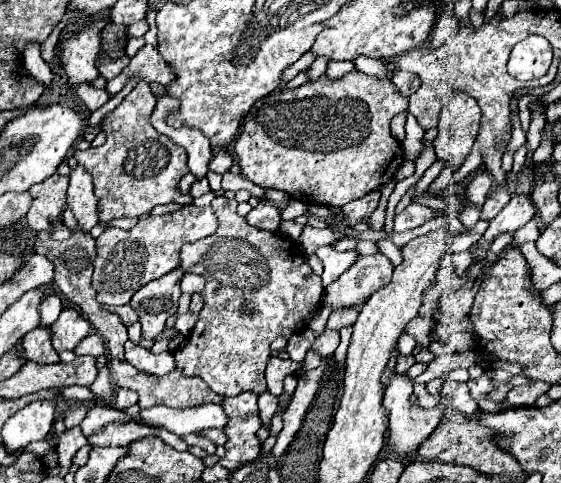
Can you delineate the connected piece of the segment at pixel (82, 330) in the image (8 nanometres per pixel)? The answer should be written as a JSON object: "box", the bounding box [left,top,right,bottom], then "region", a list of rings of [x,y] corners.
{"box":[50,308,92,352],"region":[[[64,308],[60,318],[50,326],[52,332],[52,346],[56,352],[74,350],[84,336],[88,336],[92,324],[80,314],[76,308]]]}

